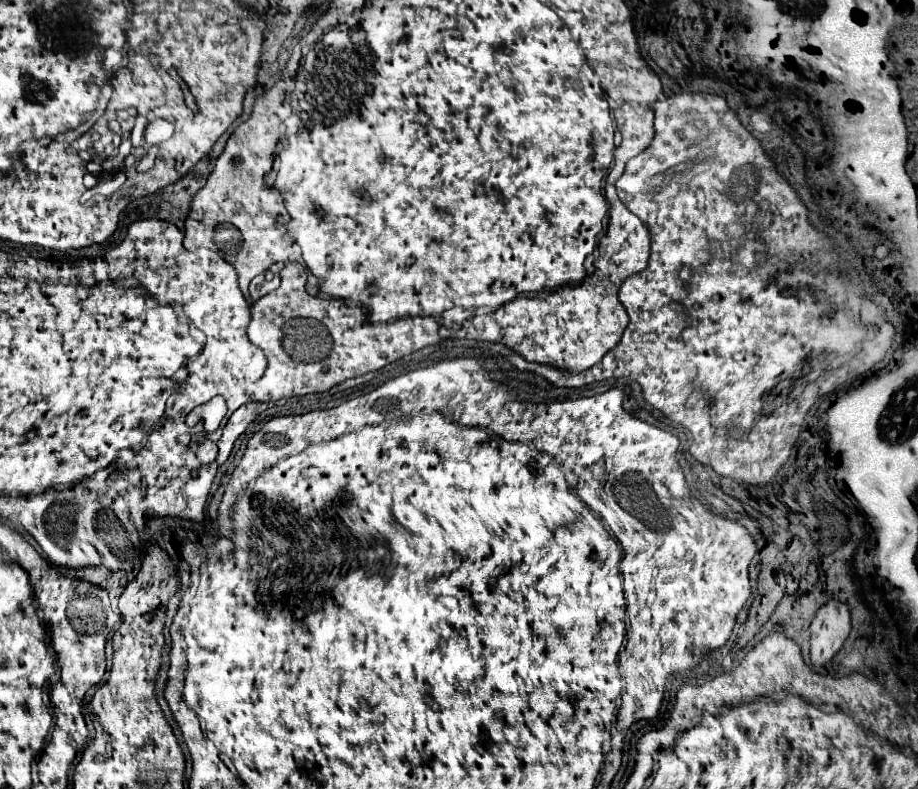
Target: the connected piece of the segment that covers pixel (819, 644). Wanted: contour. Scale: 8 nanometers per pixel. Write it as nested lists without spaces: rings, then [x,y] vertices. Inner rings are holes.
[[[831,599],[811,621],[811,663],[825,665],[851,633],[851,613],[841,601]]]

